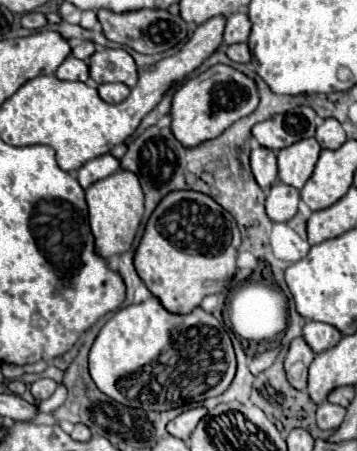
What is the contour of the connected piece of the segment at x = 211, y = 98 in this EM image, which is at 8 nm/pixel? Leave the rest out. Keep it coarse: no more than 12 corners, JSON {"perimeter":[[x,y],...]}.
{"perimeter":[[216,64],[172,100],[184,146],[216,138],[258,106],[256,82]]}

